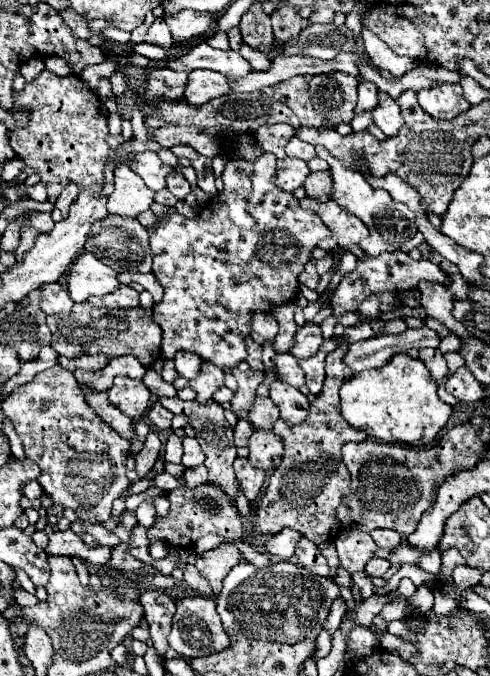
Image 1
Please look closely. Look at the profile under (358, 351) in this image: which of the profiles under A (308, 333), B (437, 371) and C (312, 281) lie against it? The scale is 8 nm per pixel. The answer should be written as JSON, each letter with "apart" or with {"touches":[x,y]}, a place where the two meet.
{"A":"apart","B":{"touches":[428,347]},"C":"apart"}

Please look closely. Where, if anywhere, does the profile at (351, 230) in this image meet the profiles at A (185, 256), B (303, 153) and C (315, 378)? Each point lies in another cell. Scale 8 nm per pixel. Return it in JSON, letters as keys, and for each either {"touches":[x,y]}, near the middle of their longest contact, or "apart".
{"A":{"touches":[321,220]},"B":"apart","C":"apart"}

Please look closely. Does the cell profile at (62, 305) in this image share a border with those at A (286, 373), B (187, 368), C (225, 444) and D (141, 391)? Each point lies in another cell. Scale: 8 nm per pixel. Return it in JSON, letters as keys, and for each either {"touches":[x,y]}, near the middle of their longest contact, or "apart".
{"A":"apart","B":"apart","C":"apart","D":"apart"}

